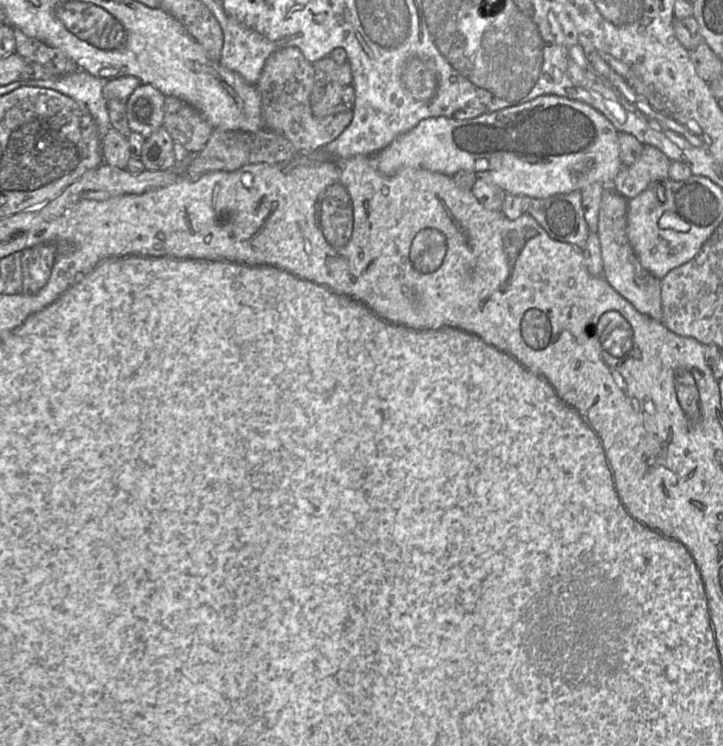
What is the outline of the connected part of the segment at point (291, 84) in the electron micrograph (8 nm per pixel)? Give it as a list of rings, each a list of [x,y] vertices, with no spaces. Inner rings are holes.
[[[296,47],[275,51],[266,60],[256,88],[261,96],[264,128],[275,131],[288,139],[298,152],[313,152],[336,139],[351,123],[353,106],[340,103],[322,118],[313,115],[310,95],[315,83],[313,63]]]

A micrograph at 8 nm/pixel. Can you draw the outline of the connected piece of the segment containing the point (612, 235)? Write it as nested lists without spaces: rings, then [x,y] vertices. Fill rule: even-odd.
[[[610,185],[604,186],[599,208],[597,235],[603,261],[603,277],[640,313],[662,321],[661,280],[643,268],[627,237],[628,200]]]

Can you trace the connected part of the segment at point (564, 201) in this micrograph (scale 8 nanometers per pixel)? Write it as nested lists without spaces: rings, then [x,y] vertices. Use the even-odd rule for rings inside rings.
[[[578,190],[542,199],[507,194],[501,211],[509,220],[515,220],[522,214],[527,213],[537,221],[552,239],[576,245],[583,250],[587,243],[589,230],[583,215],[581,203],[581,191]]]

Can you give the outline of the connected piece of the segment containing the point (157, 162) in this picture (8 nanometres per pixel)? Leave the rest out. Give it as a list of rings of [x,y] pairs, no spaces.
[[[164,126],[146,138],[140,155],[145,169],[149,171],[171,169],[176,163],[173,144],[174,141]]]

